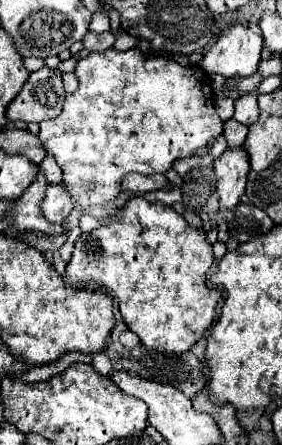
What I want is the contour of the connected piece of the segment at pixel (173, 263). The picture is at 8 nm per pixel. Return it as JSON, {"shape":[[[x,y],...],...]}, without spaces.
{"shape":[[[132,197],[124,209],[124,217],[102,225],[90,233],[82,233],[74,243],[74,253],[66,265],[66,277],[74,285],[96,285],[104,293],[118,299],[120,313],[130,331],[134,331],[142,345],[160,353],[186,353],[194,343],[204,337],[204,331],[214,323],[216,303],[220,291],[212,291],[206,285],[206,273],[212,267],[212,245],[190,227],[182,215],[162,203],[148,203],[142,197]]]}

